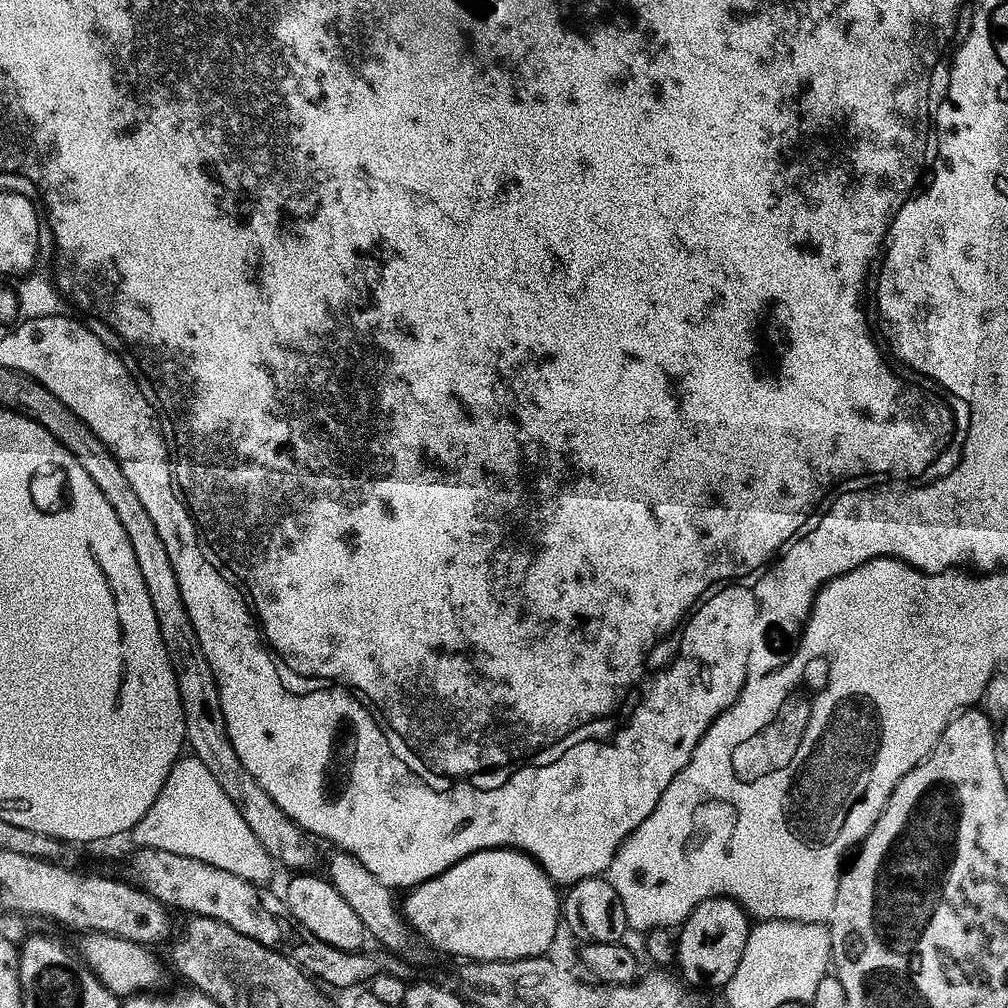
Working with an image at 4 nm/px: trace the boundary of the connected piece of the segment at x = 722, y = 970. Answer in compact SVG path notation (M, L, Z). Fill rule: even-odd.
M711 896L708 900L701 900L700 905L679 925L676 936L675 963L680 964L679 975L683 983L696 990L723 989L742 959L749 929L750 917L735 900L726 896Z

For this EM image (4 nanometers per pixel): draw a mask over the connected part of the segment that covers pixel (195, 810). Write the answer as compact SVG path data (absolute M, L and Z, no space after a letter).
M191 754L181 755L170 770L158 798L134 829L136 844L145 848L170 850L183 856L197 856L202 862L218 866L230 874L238 874L260 886L272 876L274 861L271 854L254 836L246 818L238 814L238 806L226 798L226 790L218 786L214 774Z

